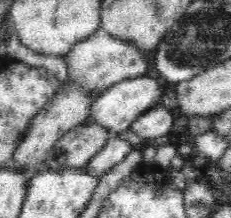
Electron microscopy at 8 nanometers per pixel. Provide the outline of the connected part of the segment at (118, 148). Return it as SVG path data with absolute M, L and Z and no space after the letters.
M112 134L108 142L90 159L86 169L100 178L112 166L124 160L133 151L132 146L128 140Z

